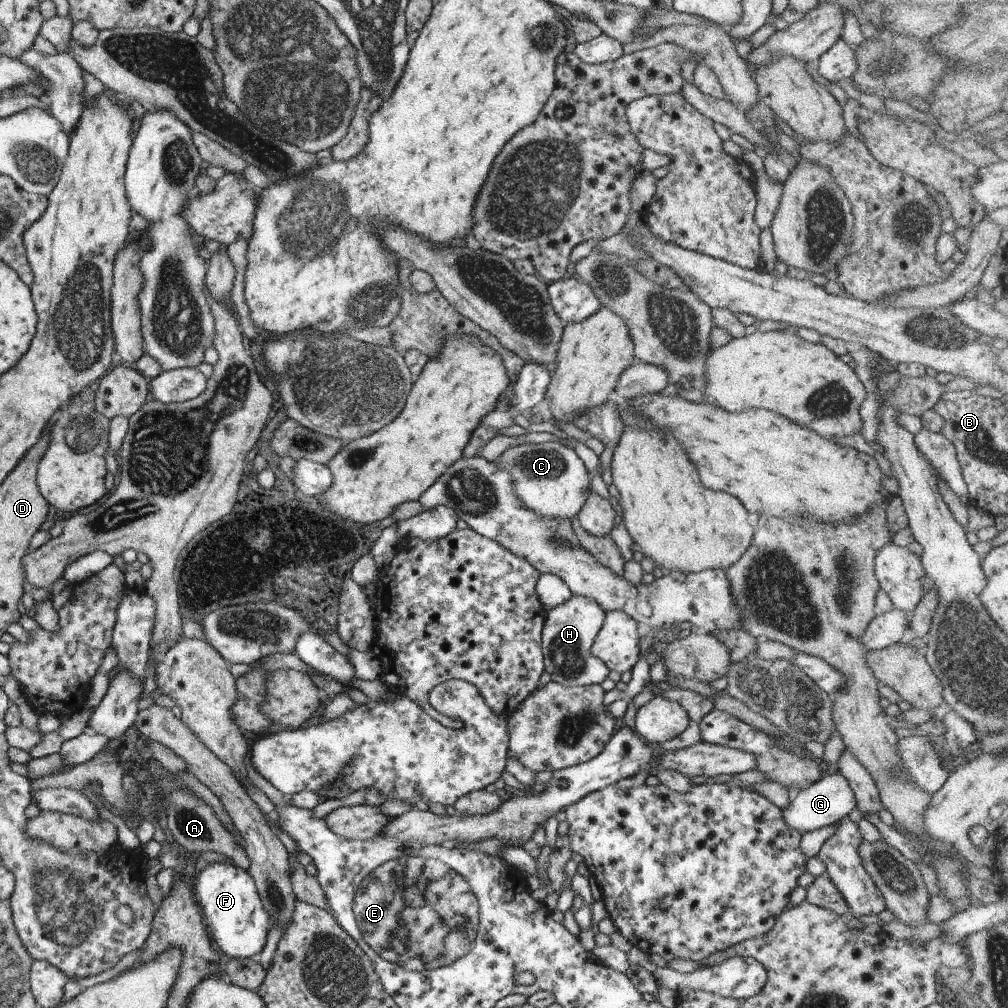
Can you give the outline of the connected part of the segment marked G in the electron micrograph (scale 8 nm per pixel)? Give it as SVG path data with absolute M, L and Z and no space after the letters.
M839 772L822 773L821 777L814 783L793 793L789 799L789 804L781 809L781 818L789 828L799 830L799 834L802 835L804 832L814 831L837 823L838 820L847 817L855 807L855 796L853 796L847 780Z

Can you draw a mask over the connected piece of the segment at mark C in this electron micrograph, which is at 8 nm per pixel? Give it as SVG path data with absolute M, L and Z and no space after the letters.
M559 441L519 444L507 448L492 461L499 470L507 470L513 482L513 494L523 508L543 518L573 518L589 496L591 474L573 448Z

